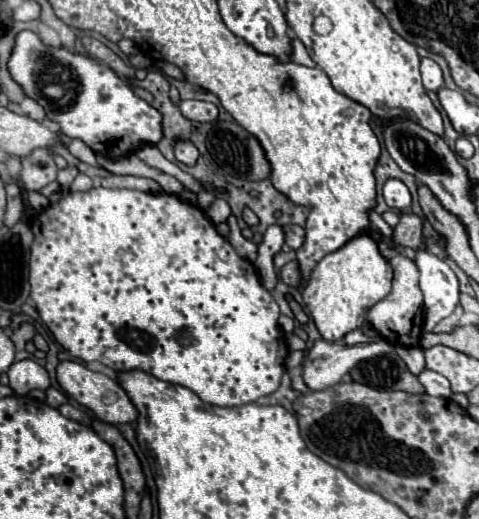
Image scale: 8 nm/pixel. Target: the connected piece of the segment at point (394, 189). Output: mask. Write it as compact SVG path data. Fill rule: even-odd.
M388 179L384 183L384 201L388 203L390 209L406 211L412 205L412 195L400 179Z

